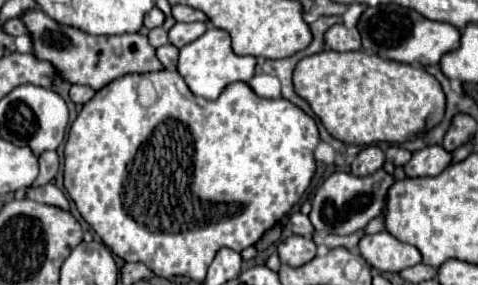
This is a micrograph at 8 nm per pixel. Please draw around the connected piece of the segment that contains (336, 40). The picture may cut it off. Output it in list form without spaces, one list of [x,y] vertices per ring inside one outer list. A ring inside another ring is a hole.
[[[346,25],[330,27],[324,35],[326,47],[334,51],[354,51],[360,49],[360,37],[356,31],[350,31]]]

